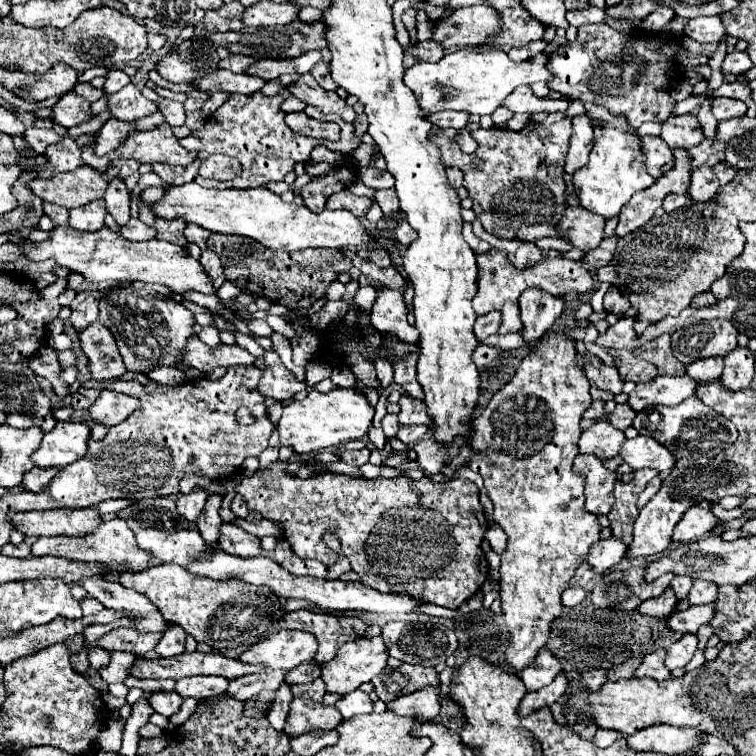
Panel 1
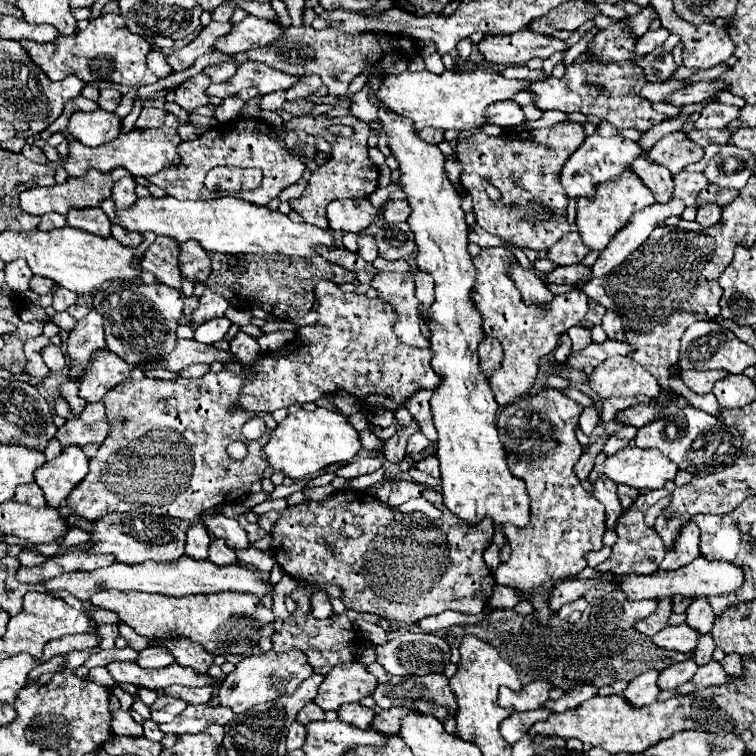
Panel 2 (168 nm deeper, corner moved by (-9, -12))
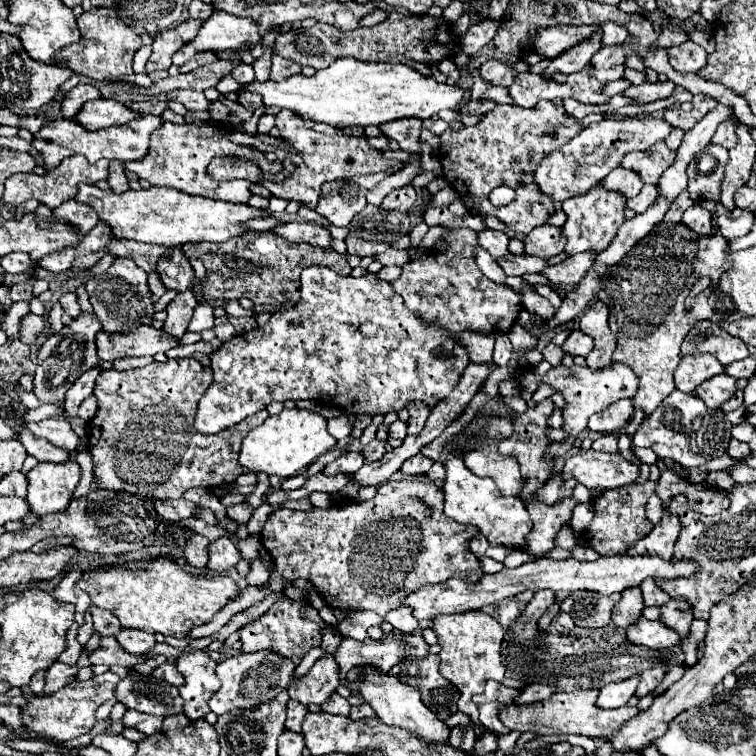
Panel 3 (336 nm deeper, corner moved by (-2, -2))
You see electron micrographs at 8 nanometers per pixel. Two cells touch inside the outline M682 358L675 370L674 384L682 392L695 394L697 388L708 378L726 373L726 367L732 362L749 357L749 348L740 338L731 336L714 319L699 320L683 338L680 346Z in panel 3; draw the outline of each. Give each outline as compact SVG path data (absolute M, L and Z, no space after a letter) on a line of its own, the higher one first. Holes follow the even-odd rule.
M714 319L699 320L683 338L682 355L710 354L724 366L749 357L749 348L740 338L731 336Z
M710 354L682 355L675 370L674 384L682 392L695 394L705 380L720 373L726 373L726 366Z

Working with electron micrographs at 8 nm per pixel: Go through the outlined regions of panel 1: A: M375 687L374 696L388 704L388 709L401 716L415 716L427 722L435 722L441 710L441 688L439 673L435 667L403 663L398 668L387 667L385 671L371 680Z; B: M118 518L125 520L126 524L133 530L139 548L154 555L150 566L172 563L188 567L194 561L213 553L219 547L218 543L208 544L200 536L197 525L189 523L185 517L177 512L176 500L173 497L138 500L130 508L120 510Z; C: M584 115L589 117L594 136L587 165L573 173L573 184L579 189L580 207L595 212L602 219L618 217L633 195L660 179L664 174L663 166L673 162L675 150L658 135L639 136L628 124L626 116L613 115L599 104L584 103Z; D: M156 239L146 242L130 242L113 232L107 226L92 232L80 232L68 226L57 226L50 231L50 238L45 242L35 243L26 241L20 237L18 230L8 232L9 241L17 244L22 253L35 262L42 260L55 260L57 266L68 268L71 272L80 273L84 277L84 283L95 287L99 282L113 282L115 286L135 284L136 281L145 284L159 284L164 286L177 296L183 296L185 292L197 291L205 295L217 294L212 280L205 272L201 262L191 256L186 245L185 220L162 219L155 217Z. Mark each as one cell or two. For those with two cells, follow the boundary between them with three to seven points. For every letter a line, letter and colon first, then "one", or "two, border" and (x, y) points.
A: two, border (438, 685), (421, 687), (410, 693), (399, 695), (387, 703)
B: one
C: two, border (642, 137), (641, 150), (644, 154), (646, 170), (654, 179)
D: two, border (156, 239), (178, 243), (185, 247)

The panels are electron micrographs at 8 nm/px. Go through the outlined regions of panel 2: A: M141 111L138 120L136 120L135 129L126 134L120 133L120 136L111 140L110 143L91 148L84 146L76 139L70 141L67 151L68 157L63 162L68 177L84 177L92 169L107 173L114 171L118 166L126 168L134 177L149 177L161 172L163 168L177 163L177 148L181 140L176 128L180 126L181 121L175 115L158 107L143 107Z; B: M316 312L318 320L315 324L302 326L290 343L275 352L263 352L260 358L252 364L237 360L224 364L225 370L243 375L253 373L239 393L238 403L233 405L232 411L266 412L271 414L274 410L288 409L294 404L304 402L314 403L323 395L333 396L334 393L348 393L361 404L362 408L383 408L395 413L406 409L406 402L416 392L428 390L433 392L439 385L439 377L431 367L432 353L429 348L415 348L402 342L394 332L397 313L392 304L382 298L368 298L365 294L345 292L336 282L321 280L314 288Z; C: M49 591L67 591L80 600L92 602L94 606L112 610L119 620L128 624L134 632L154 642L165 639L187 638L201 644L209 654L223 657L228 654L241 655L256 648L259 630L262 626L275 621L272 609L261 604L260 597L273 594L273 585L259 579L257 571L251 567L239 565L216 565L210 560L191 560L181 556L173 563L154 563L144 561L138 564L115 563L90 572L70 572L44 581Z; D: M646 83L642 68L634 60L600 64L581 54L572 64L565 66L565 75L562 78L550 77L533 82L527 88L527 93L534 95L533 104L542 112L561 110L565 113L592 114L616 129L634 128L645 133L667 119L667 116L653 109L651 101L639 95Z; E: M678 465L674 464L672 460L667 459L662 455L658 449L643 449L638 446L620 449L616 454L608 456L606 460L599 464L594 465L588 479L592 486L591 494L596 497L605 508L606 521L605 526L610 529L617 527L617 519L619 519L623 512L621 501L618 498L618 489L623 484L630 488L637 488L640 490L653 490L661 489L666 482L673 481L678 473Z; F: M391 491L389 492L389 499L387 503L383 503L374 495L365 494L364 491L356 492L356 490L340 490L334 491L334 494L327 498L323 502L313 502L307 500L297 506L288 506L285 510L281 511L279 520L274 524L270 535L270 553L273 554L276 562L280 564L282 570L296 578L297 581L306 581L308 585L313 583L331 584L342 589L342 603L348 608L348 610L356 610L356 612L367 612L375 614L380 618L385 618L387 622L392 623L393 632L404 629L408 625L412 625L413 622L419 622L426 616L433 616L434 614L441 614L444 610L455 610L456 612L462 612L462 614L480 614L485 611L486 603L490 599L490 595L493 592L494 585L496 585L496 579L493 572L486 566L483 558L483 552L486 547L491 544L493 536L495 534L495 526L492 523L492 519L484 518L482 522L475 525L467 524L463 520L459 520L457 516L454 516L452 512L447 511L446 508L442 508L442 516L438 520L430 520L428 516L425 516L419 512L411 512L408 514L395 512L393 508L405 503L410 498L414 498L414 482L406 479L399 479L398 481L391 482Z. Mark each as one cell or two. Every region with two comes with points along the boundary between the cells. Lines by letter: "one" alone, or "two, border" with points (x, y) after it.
A: two, border (175, 128), (173, 126), (162, 126), (135, 129)
B: one
C: two, border (259, 597), (245, 591), (226, 590), (172, 596), (110, 588), (95, 592), (89, 600)
D: one
E: two, border (591, 484), (596, 479), (604, 476), (618, 487)
F: one

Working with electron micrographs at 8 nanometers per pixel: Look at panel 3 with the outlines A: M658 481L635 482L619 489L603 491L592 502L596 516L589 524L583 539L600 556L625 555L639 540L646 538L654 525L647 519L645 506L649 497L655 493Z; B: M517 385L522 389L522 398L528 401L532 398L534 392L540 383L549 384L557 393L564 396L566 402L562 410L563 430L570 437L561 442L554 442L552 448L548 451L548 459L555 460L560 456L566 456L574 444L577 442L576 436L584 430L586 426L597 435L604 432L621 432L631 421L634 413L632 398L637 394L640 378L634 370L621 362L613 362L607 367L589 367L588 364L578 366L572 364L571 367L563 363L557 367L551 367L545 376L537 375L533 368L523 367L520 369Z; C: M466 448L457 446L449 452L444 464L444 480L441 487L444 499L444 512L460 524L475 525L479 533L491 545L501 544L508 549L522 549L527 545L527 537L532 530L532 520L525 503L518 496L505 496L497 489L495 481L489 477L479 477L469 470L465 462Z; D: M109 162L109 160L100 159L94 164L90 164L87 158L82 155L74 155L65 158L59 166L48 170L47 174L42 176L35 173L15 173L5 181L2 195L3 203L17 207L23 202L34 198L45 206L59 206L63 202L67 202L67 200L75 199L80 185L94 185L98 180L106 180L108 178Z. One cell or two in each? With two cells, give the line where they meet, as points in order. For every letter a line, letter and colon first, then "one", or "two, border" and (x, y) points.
A: one
B: two, border (631, 399), (618, 399), (601, 411), (593, 413), (588, 418), (588, 425)
C: one
D: one

